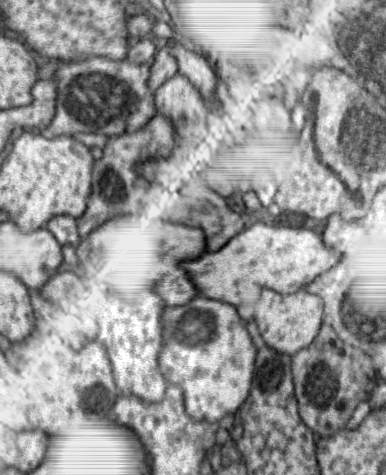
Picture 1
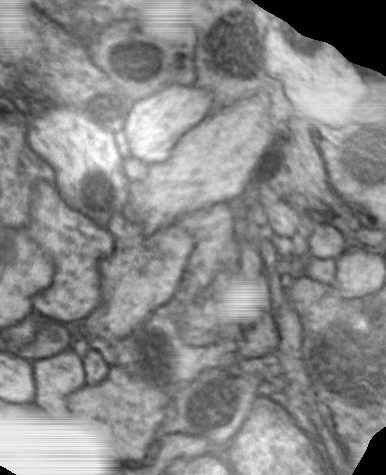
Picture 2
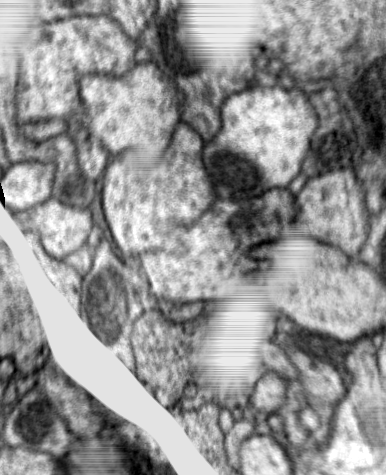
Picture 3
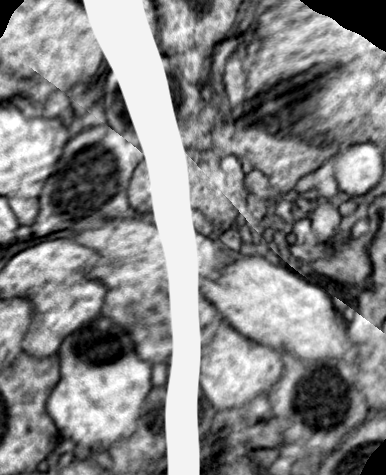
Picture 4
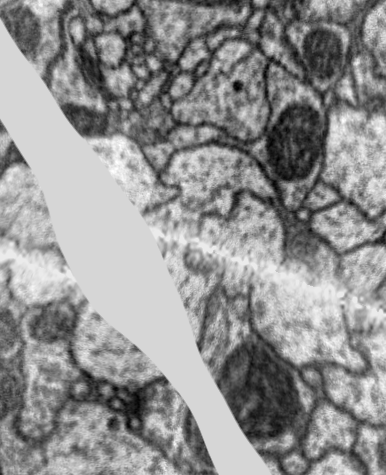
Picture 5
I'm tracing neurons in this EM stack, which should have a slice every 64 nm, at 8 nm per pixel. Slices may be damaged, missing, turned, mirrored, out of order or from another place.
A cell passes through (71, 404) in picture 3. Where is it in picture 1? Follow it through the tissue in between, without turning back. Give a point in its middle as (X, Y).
(163, 66)

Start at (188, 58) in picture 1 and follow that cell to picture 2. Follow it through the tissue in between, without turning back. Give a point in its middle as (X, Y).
(288, 348)

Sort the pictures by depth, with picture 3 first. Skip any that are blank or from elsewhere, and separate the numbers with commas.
3, 4, 5, 2, 1

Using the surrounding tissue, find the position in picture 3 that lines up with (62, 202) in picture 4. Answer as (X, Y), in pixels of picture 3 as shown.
(101, 285)

